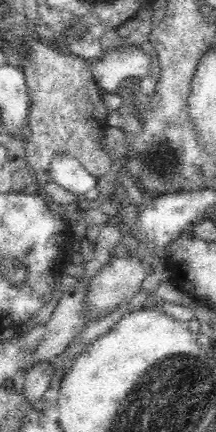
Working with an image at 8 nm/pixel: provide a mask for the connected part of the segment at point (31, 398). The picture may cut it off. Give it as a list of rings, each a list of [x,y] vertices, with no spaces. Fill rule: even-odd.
[[[41,361],[29,369],[25,373],[23,393],[20,397],[24,397],[34,406],[38,405],[38,402],[44,400],[45,395],[51,390],[55,372],[56,370],[49,361]]]

